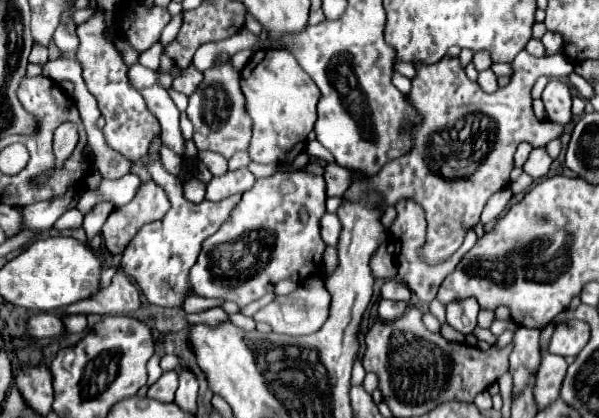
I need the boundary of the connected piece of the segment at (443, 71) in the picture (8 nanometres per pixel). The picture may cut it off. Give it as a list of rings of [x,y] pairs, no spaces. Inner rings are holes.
[[[520,51],[516,59],[512,61],[512,75],[510,83],[506,87],[500,87],[496,93],[484,93],[476,81],[470,81],[464,73],[464,67],[458,57],[442,57],[442,61],[432,63],[432,65],[422,65],[414,63],[416,67],[416,77],[412,79],[412,89],[406,95],[408,103],[416,109],[416,113],[422,117],[420,123],[404,123],[402,131],[410,135],[412,139],[412,149],[410,153],[386,163],[382,171],[368,183],[356,181],[350,185],[346,191],[348,199],[364,199],[366,189],[370,193],[376,193],[380,197],[380,209],[388,209],[394,205],[398,199],[412,197],[416,203],[420,203],[426,211],[426,221],[428,221],[428,233],[426,233],[426,245],[422,245],[422,259],[430,261],[430,265],[438,265],[446,261],[448,257],[454,255],[454,251],[462,245],[464,241],[464,223],[454,219],[454,213],[482,213],[486,201],[504,189],[510,183],[510,171],[514,167],[514,149],[522,143],[534,143],[534,148],[545,147],[548,141],[560,137],[562,127],[552,121],[538,121],[532,113],[532,97],[530,89],[536,83],[538,77],[546,73],[568,73],[574,71],[572,63],[562,55],[550,55],[550,57],[532,57],[526,51]],[[482,113],[492,117],[496,123],[496,135],[494,135],[494,145],[492,151],[486,153],[482,159],[480,167],[460,179],[446,179],[440,173],[434,173],[432,167],[440,167],[440,157],[434,157],[434,141],[438,133],[448,131],[456,125],[456,121],[464,119],[466,115]]]

